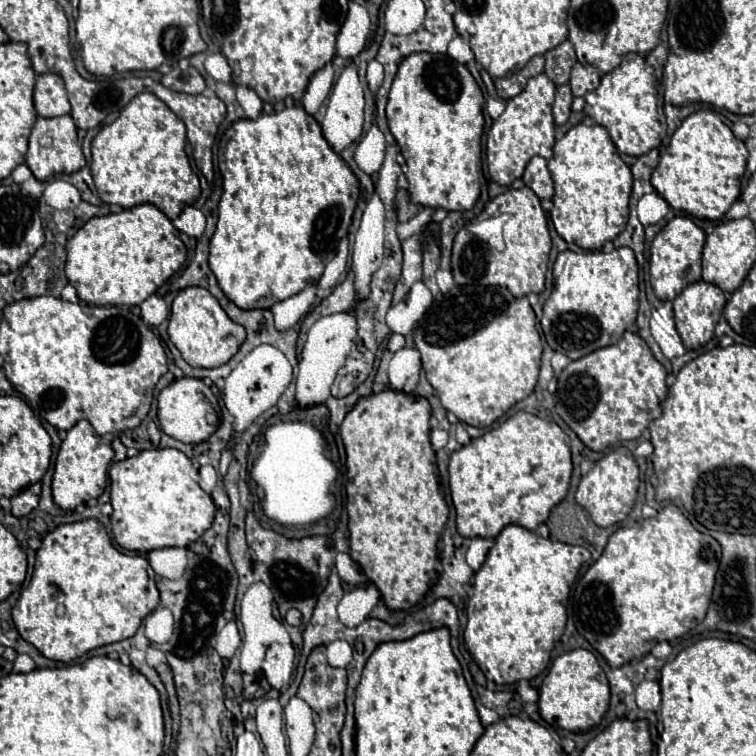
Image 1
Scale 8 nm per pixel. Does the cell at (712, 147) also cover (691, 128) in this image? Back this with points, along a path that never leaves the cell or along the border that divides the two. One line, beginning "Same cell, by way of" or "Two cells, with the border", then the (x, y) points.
Same cell, by way of (700, 141)

